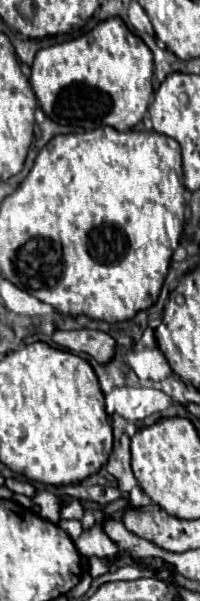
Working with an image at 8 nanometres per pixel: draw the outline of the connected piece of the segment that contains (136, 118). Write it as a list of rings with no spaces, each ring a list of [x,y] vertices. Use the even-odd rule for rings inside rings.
[[[109,18],[109,20],[103,20],[99,22],[95,28],[91,31],[84,33],[77,38],[69,40],[69,42],[63,42],[63,44],[55,44],[55,46],[49,46],[49,48],[43,48],[37,52],[35,60],[33,60],[33,66],[31,66],[31,76],[29,76],[29,82],[31,82],[31,88],[37,96],[37,100],[41,102],[41,108],[43,112],[57,124],[63,124],[63,126],[75,126],[77,130],[93,130],[93,128],[99,128],[99,126],[113,126],[115,130],[131,130],[135,124],[141,122],[147,106],[152,102],[154,96],[153,84],[151,84],[151,78],[153,78],[153,54],[151,50],[147,48],[147,44],[135,36],[121,18]]]

